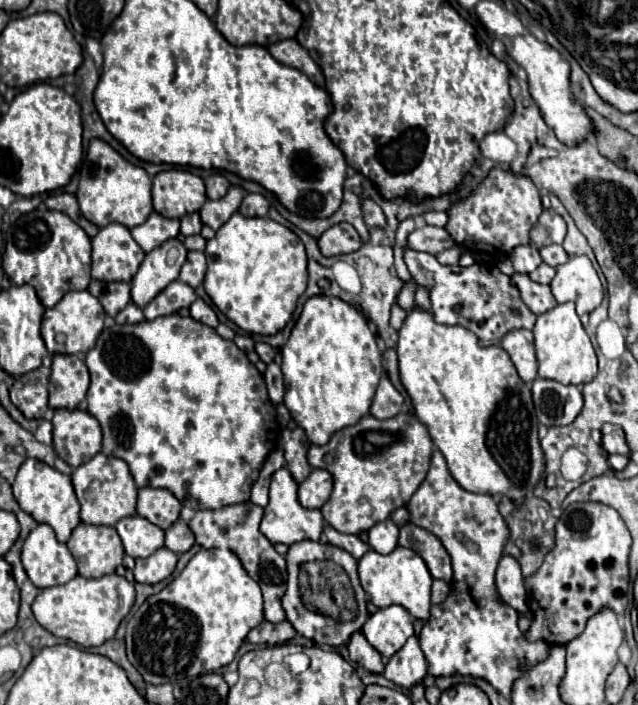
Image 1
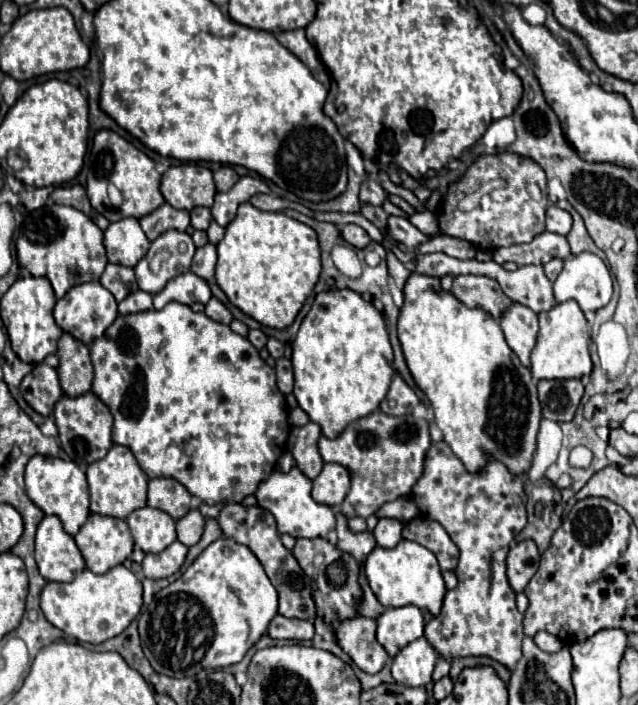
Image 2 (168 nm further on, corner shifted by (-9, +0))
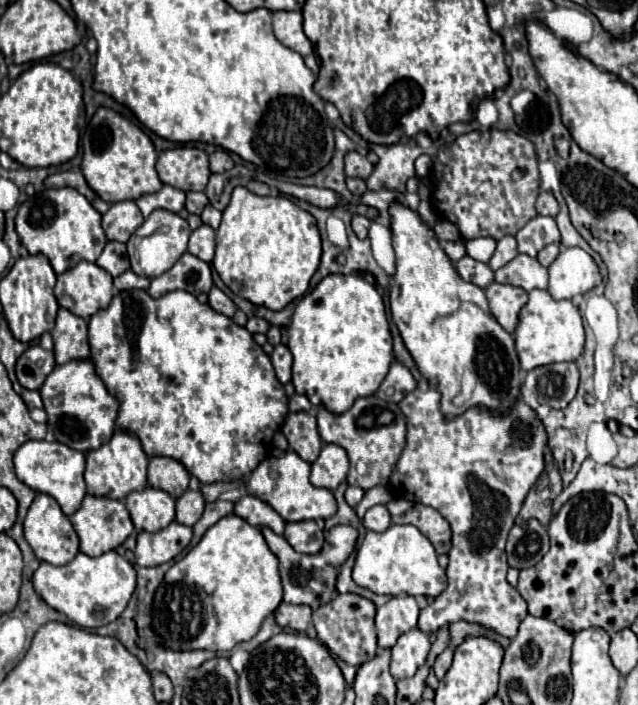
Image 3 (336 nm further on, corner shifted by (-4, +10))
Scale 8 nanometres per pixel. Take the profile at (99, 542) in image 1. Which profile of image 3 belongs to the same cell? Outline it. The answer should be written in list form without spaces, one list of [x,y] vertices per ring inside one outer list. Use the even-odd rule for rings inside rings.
[[[90,494],[82,500],[82,506],[70,516],[70,522],[80,538],[80,550],[88,556],[100,556],[104,552],[114,550],[116,546],[124,544],[124,540],[134,532],[134,526],[124,502],[112,500],[112,498],[98,498]]]

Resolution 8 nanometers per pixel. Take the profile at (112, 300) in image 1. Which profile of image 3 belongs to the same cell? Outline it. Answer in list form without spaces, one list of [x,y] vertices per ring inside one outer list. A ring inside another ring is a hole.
[[[108,242],[104,252],[100,254],[100,258],[96,260],[96,264],[100,268],[104,268],[108,274],[112,274],[114,278],[120,276],[124,270],[130,268],[126,244],[124,242]]]

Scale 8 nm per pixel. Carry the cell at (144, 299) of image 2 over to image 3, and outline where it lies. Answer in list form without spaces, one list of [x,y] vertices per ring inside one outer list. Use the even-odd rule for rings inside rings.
[[[126,270],[118,278],[114,278],[114,286],[118,290],[130,290],[130,288],[142,288],[142,290],[146,290],[148,284],[150,284],[150,278],[138,276],[132,270]]]

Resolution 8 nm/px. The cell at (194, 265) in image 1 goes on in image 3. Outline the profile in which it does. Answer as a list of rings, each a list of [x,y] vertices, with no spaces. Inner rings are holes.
[[[202,224],[200,228],[196,228],[192,232],[190,242],[188,242],[188,252],[194,254],[194,256],[198,256],[198,258],[202,258],[204,262],[212,262],[212,258],[214,258],[214,246],[216,246],[214,238],[216,238],[216,232],[210,226]]]

